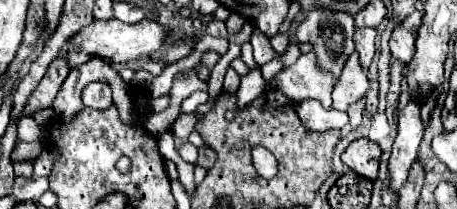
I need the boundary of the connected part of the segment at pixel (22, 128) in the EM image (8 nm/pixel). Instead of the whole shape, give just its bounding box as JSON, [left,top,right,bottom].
[17,117,35,143]

